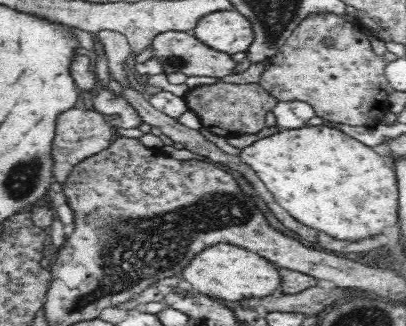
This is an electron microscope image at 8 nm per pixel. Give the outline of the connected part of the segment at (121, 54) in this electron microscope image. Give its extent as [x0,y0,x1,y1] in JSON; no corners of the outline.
[97,31,321,243]

